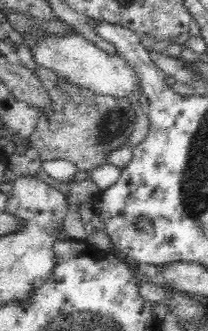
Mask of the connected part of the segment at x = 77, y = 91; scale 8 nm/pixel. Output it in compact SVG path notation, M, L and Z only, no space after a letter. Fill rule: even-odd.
M38 66L34 72L41 79L43 86L46 87L48 94L52 97L53 112L39 116L37 126L27 142L36 147L44 160L54 158L70 159L78 166L79 170L88 172L90 169L94 169L96 165L107 164L108 154L129 141L134 129L134 123L136 123L134 103L130 101L129 95L118 97L102 96L90 89L84 89L66 82L50 69Z

